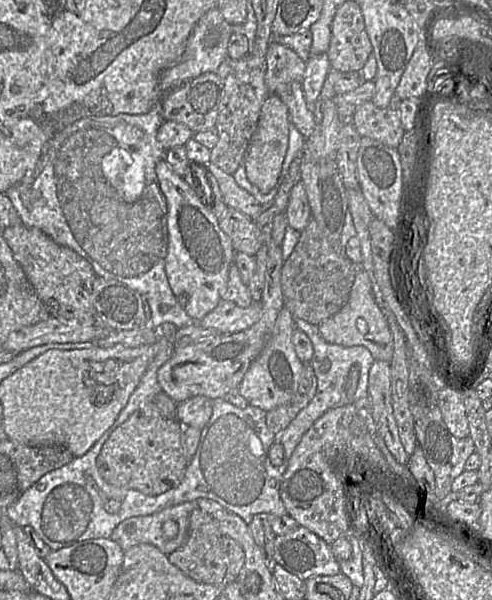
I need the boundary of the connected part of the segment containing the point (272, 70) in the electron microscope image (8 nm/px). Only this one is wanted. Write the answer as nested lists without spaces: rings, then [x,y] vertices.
[[[272,41],[266,53],[265,84],[269,95],[277,95],[278,87],[295,80],[301,80],[306,61],[285,45]]]

